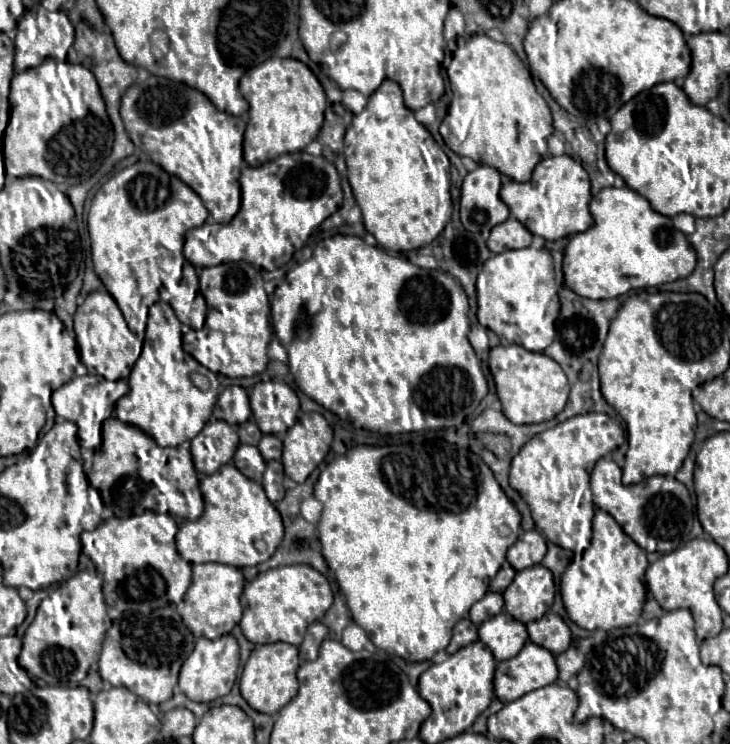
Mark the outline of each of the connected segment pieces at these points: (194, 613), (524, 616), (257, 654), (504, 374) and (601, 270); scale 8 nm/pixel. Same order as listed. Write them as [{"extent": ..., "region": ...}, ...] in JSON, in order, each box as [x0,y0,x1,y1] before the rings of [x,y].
[{"extent":[179,562,243,640],"region":[[[207,562],[207,564],[193,564],[193,582],[185,592],[183,602],[179,604],[179,614],[193,630],[195,638],[209,638],[215,640],[223,634],[229,634],[235,624],[241,620],[241,594],[243,594],[243,572],[235,566]]]},{"extent":[503,566,555,624],"region":[[[531,566],[519,570],[511,586],[503,592],[505,612],[527,624],[541,618],[553,604],[555,582],[551,570],[545,566]]]},{"extent":[239,642,299,714],"region":[[[285,642],[255,646],[239,680],[241,696],[247,700],[247,704],[253,710],[263,714],[275,714],[297,694],[297,688],[299,688],[297,676],[295,676],[297,668],[299,668],[299,650],[295,646]]]},{"extent":[489,344,569,424],"region":[[[499,344],[489,352],[489,370],[497,386],[497,396],[501,400],[503,414],[513,424],[537,424],[551,420],[567,404],[569,396],[567,376],[561,370],[561,366],[545,354],[527,352],[523,346],[517,344],[507,346]]]},{"extent":[564,188,697,300],"region":[[[603,188],[593,196],[589,210],[595,224],[569,238],[564,249],[565,284],[579,296],[591,300],[617,298],[629,290],[661,286],[687,278],[697,262],[687,236],[673,228],[671,218],[657,214],[645,198],[631,188]]]}]

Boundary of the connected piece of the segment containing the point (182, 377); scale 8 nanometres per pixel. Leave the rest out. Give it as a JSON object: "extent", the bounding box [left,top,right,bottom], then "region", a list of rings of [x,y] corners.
{"extent":[115,302,219,446],"region":[[[157,302],[149,308],[143,352],[129,375],[129,392],[119,398],[115,406],[117,418],[121,422],[141,428],[159,446],[179,446],[185,440],[195,438],[211,418],[213,406],[219,396],[217,380],[211,384],[209,390],[199,390],[191,382],[189,376],[193,372],[201,372],[205,376],[211,374],[195,358],[183,352],[181,326],[170,305]]]}

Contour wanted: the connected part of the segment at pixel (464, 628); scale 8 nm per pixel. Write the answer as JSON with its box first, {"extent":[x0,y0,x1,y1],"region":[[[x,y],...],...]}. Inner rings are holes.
{"extent":[447,620,479,654],"region":[[[459,620],[453,628],[453,638],[451,638],[451,644],[447,646],[447,654],[457,652],[459,648],[475,642],[477,638],[479,638],[477,636],[477,626],[471,620]]]}

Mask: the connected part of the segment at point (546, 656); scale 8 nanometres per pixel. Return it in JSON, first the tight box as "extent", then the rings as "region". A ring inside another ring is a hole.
{"extent":[495,642,557,702],"region":[[[527,642],[521,652],[495,670],[495,694],[501,702],[513,702],[523,694],[557,682],[557,666],[553,654],[543,646]]]}

